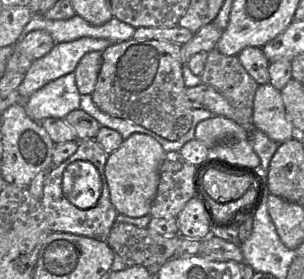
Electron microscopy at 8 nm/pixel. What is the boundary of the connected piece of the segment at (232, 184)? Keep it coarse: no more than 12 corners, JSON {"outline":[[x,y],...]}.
{"outline":[[210,169],[203,186],[219,203],[236,201],[251,179]]}

